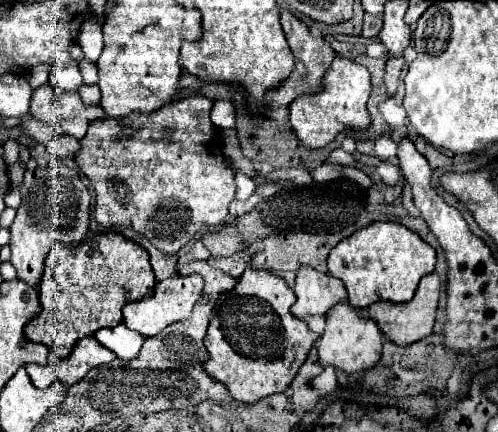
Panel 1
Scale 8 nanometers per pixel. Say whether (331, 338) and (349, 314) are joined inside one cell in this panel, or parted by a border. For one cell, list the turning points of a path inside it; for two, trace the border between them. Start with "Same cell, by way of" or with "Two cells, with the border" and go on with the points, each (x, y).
Same cell, by way of (334, 331)

